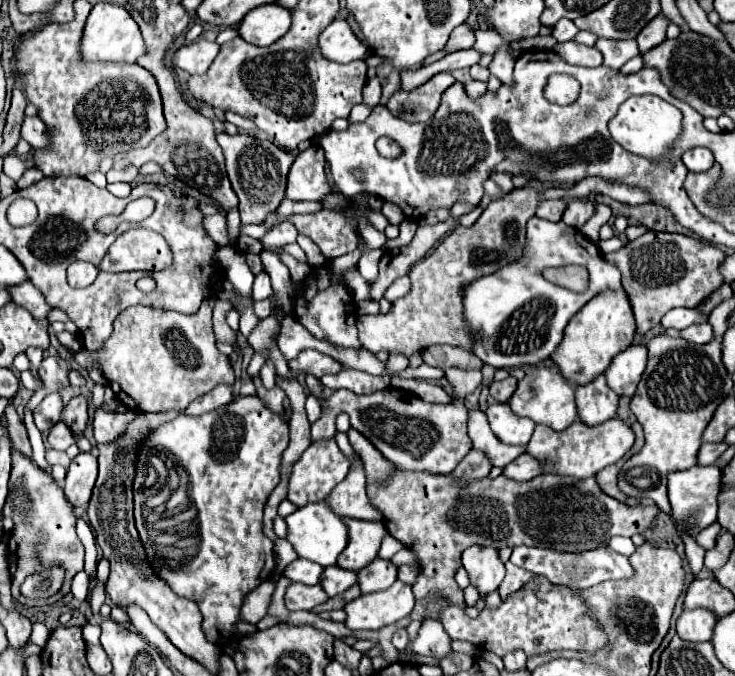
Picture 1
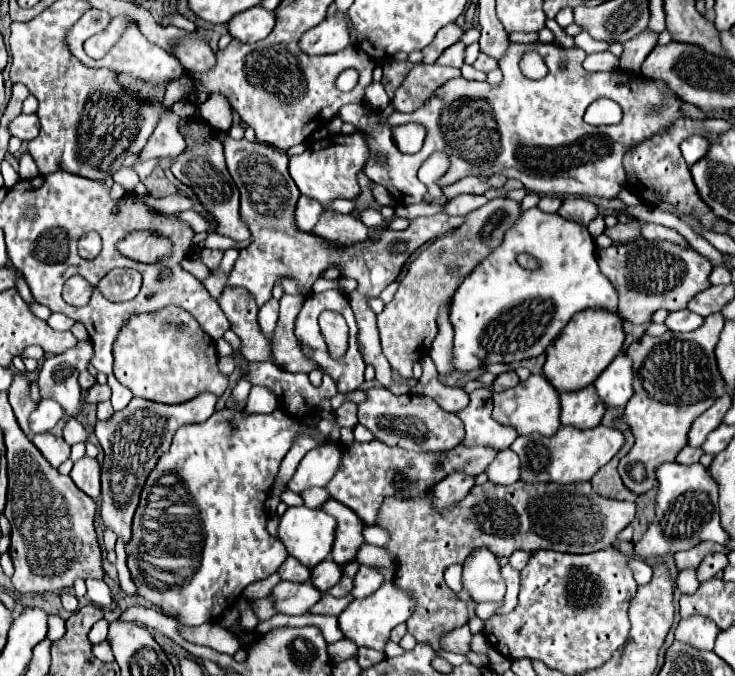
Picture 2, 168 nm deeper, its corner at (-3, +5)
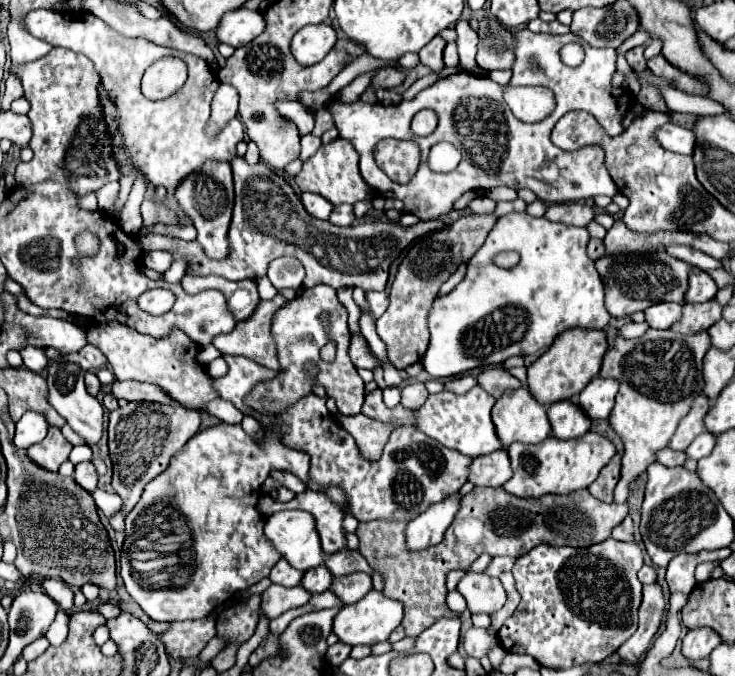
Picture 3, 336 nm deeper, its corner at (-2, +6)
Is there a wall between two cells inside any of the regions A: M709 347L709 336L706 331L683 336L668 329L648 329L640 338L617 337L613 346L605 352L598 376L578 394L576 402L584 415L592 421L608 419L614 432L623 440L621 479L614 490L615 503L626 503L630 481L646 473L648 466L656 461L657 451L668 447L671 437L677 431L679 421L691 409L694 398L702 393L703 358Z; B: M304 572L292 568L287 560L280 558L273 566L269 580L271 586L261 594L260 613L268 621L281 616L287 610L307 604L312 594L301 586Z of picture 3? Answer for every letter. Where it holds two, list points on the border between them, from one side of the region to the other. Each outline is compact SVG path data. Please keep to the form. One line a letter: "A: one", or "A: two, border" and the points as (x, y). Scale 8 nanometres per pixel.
A: two, border (598, 375), (611, 378), (618, 384), (608, 418)
B: two, border (271, 583), (279, 583), (286, 587), (300, 585)

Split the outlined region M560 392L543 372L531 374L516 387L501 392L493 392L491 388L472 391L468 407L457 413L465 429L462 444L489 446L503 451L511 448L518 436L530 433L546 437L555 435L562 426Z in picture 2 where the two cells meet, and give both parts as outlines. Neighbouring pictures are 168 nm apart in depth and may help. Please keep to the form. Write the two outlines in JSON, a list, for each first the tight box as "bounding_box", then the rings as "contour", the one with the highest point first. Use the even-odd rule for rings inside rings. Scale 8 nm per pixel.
[{"bounding_box":[492,372,562,437],"contour":[[[543,372],[531,374],[528,379],[518,383],[516,387],[493,392],[492,417],[498,423],[515,427],[519,436],[540,433],[550,437],[555,435],[562,426],[560,392],[561,390],[556,389],[556,386],[548,381]]]},{"bounding_box":[457,389,518,451],"contour":[[[476,389],[469,394],[470,404],[457,413],[465,429],[463,445],[481,445],[499,451],[509,449],[518,439],[515,427],[498,423],[493,417],[493,390]]]}]

